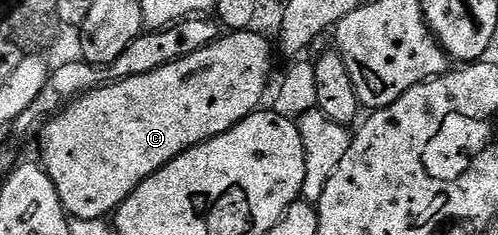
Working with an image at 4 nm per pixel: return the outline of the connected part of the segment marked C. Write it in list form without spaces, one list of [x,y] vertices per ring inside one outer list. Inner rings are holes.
[[[250,29],[226,34],[179,61],[171,61],[171,65],[163,65],[163,69],[155,69],[155,73],[127,77],[121,83],[90,91],[62,107],[48,120],[39,131],[39,162],[57,187],[66,216],[73,219],[105,219],[112,216],[118,205],[144,179],[163,169],[163,165],[204,139],[227,133],[227,129],[239,125],[239,121],[258,110],[262,106],[265,86],[269,83],[275,47],[255,32]]]

